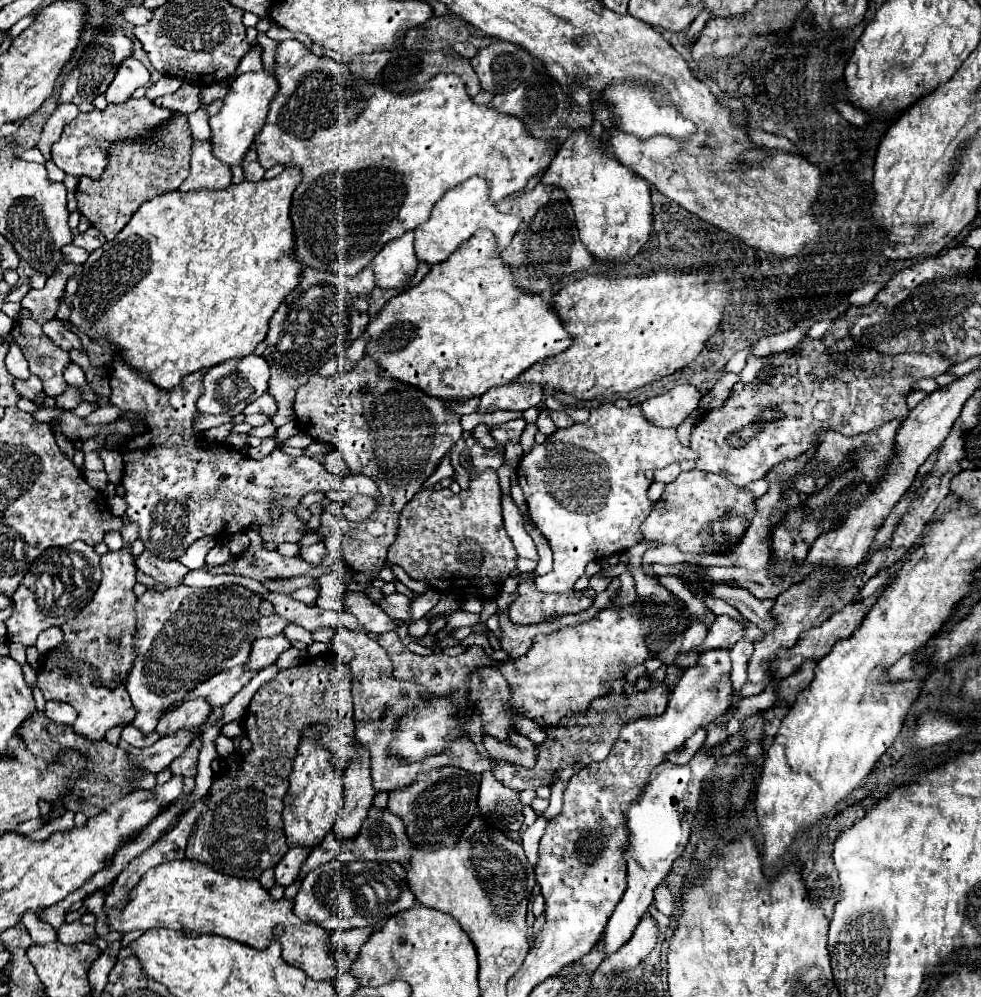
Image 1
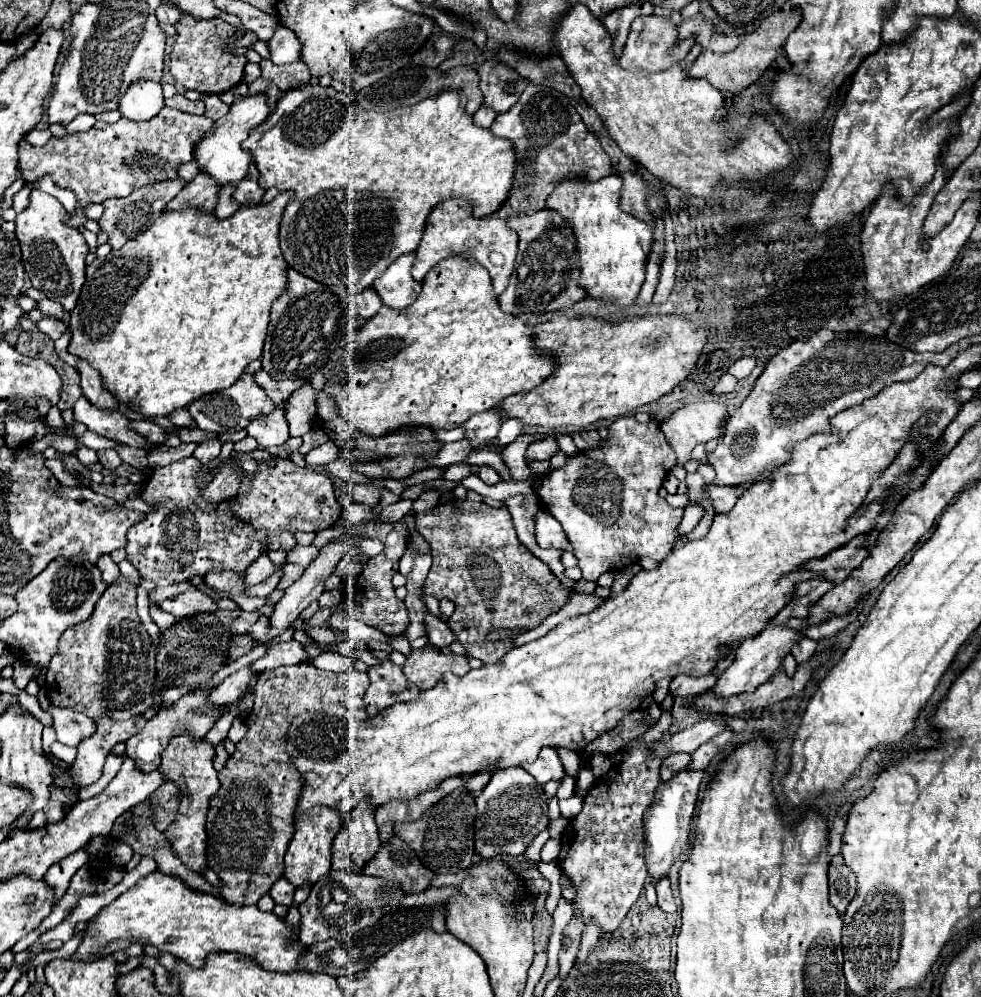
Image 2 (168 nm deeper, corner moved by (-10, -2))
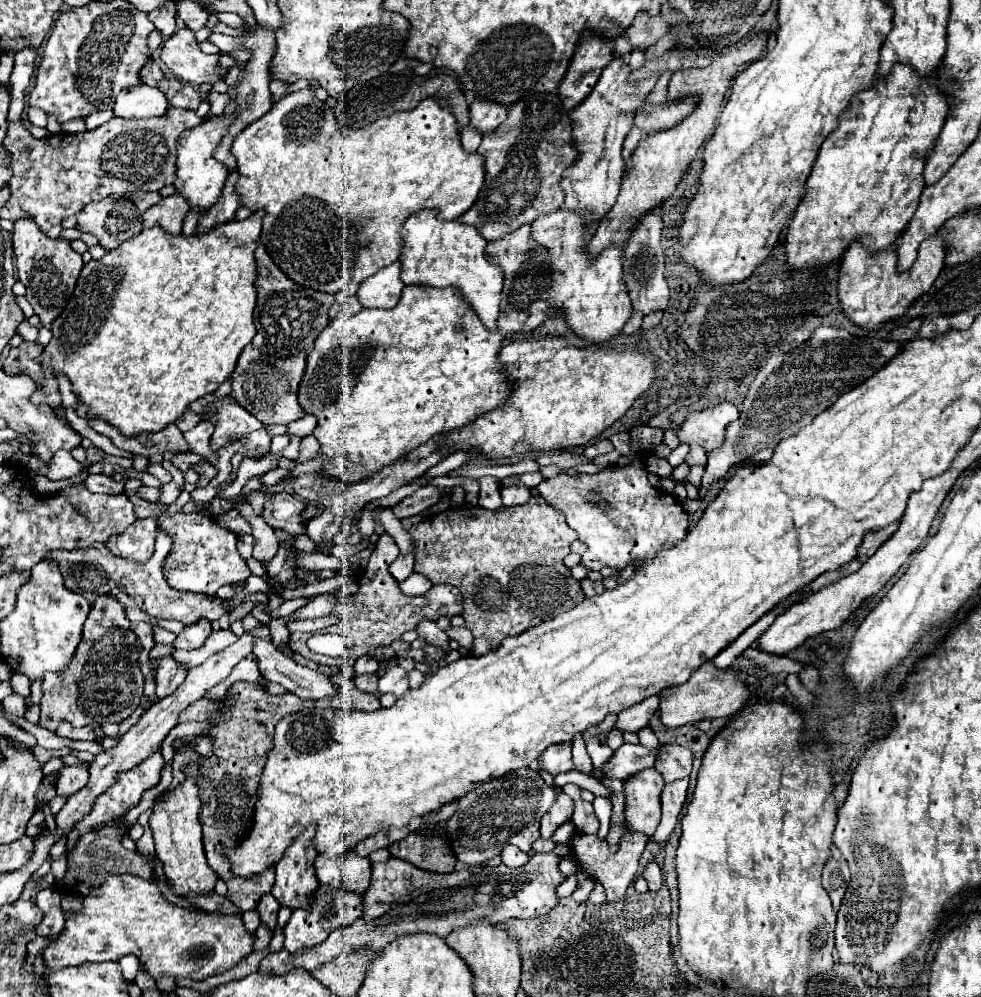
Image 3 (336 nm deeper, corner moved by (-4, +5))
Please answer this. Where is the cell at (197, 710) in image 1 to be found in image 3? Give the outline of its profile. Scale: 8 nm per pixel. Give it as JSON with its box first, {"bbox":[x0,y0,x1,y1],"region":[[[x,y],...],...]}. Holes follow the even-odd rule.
{"bbox":[149,766,217,896],"region":[[[199,766],[185,768],[187,780],[173,792],[165,792],[163,800],[155,804],[155,812],[149,818],[149,826],[153,832],[155,852],[163,864],[163,872],[167,882],[173,886],[177,896],[189,894],[211,894],[217,882],[217,874],[209,868],[203,852],[201,840],[201,824],[199,824],[199,792],[197,792],[197,774]]]}

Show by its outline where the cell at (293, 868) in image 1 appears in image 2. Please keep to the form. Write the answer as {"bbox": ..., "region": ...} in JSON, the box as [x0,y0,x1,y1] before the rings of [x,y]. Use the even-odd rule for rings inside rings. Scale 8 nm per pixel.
{"bbox":[271,877,295,905],"region":[[[281,877],[281,881],[275,881],[275,885],[271,887],[271,897],[275,899],[275,903],[279,905],[291,905],[293,903],[293,893],[295,893],[295,885],[291,885],[285,877]]]}

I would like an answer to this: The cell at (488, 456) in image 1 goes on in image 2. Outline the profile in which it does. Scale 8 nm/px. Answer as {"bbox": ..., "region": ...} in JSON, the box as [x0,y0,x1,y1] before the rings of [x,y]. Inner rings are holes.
{"bbox":[477,465,501,485],"region":[[[481,465],[477,475],[481,477],[481,481],[483,481],[485,485],[495,485],[495,483],[499,483],[499,481],[501,481],[499,473],[497,473],[493,467],[489,467],[489,465]]]}

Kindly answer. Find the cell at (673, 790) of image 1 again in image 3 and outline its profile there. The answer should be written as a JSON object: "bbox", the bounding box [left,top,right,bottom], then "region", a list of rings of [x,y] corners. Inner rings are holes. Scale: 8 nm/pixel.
{"bbox":[653,778,689,844],"region":[[[683,778],[683,780],[675,780],[671,784],[665,784],[663,788],[663,794],[661,794],[661,804],[663,804],[663,816],[661,816],[661,822],[653,834],[653,840],[657,844],[667,844],[669,840],[669,834],[673,832],[673,828],[677,826],[677,820],[679,820],[679,814],[681,814],[681,808],[687,800],[687,786],[689,786],[689,780]]]}

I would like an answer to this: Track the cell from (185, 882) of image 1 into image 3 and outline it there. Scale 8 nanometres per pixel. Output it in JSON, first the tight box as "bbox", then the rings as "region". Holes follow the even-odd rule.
{"bbox":[43,874,255,980],"region":[[[121,874],[109,876],[101,886],[91,888],[91,892],[83,898],[83,906],[79,912],[65,912],[65,928],[43,950],[43,962],[51,972],[55,972],[65,966],[77,966],[83,962],[107,962],[107,960],[119,962],[123,956],[135,954],[153,980],[159,980],[161,976],[205,980],[213,974],[227,972],[241,958],[251,954],[253,940],[255,938],[247,934],[247,930],[243,928],[241,916],[191,912],[173,906],[161,896],[153,880],[143,880],[133,874]]]}

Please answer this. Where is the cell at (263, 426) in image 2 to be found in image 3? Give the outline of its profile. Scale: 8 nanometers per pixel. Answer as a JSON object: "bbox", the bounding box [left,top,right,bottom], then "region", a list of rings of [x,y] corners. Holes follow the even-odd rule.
{"bbox":[215,428,271,462],"region":[[[261,428],[253,434],[249,434],[247,438],[243,440],[237,440],[235,444],[223,448],[219,452],[219,456],[215,456],[215,460],[225,460],[225,462],[231,462],[231,456],[235,452],[241,452],[243,458],[249,458],[249,460],[259,460],[263,456],[269,454],[269,444],[271,444],[271,438],[267,436],[267,430]]]}

